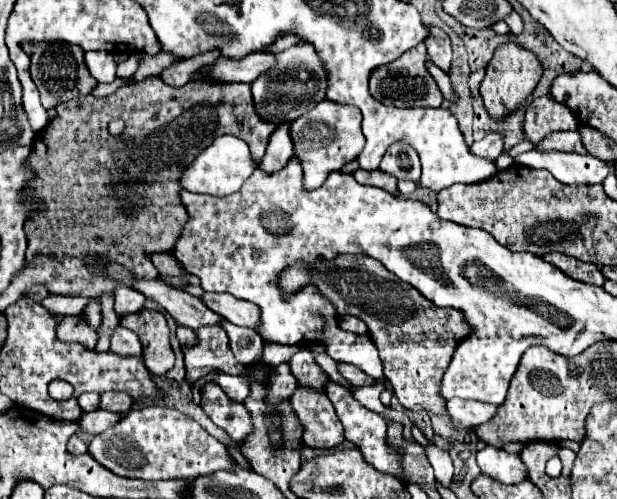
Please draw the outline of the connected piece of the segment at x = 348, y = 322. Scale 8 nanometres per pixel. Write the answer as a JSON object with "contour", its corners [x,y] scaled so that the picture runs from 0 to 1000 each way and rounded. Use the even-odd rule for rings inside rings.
{"contour":[[[558,631],[551,639],[551,655],[561,663],[574,663],[574,667],[596,667],[596,655],[590,651],[590,643],[583,643],[583,635],[571,635],[571,631]]]}

